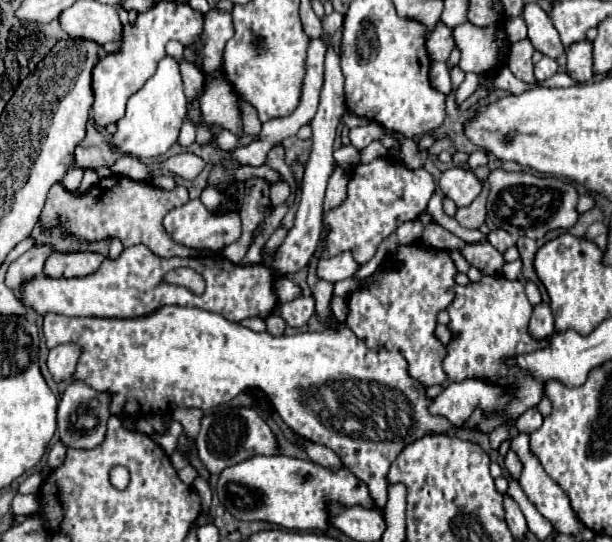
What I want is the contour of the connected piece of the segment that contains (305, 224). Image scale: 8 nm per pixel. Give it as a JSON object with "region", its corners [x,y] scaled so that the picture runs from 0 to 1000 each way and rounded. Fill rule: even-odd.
{"region":[[[539,87],[533,98],[533,120],[529,120],[529,157],[526,157],[526,175],[523,175],[523,194],[520,205],[513,212],[513,220],[507,223],[510,234],[510,279],[507,279],[507,293],[497,315],[497,330],[493,330],[493,363],[490,363],[490,378],[484,389],[484,408],[480,419],[471,426],[464,448],[454,456],[451,474],[444,482],[435,482],[438,493],[451,496],[454,511],[464,511],[471,504],[480,504],[487,496],[493,496],[497,489],[507,485],[510,470],[516,467],[520,452],[523,452],[523,437],[526,437],[526,371],[529,371],[529,352],[536,341],[536,330],[542,323],[542,315],[549,312],[549,297],[542,290],[546,275],[546,249],[549,249],[549,234],[559,220],[559,212],[565,208],[565,190],[562,190],[562,138],[556,131],[556,109],[546,98],[546,90]]]}

